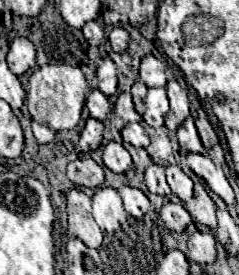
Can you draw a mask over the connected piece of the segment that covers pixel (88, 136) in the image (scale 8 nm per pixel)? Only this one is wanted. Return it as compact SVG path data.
M90 117L90 119L86 121L86 127L84 127L82 133L80 133L80 151L82 151L82 153L96 151L96 149L102 145L102 131L104 131L102 121Z

